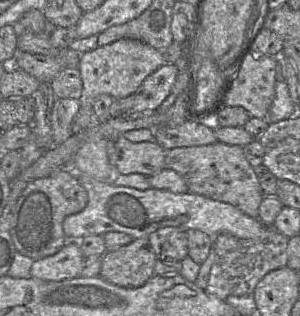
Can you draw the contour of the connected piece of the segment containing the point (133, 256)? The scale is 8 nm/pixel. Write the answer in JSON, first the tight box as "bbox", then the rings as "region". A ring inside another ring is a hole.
{"bbox":[100,238,157,288],"region":[[[148,238],[133,239],[127,245],[107,251],[101,262],[100,276],[106,281],[126,288],[143,286],[155,275],[155,263],[157,256],[154,253]]]}

